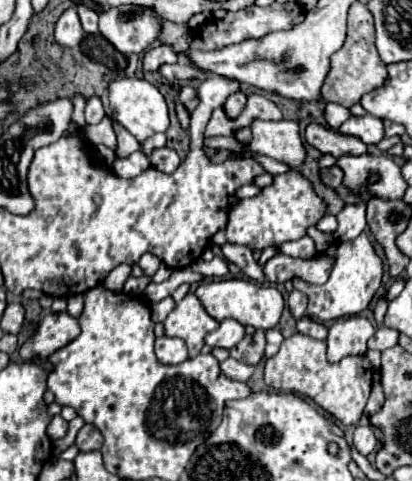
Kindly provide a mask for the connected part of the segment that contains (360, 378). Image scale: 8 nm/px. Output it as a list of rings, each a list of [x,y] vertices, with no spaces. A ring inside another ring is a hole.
[[[292,335],[284,339],[280,351],[266,361],[264,381],[268,387],[284,389],[296,395],[306,395],[328,411],[336,421],[344,425],[356,425],[364,413],[370,387],[372,387],[372,365],[364,355],[346,357],[340,363],[326,361],[326,341],[310,339],[306,335]]]

